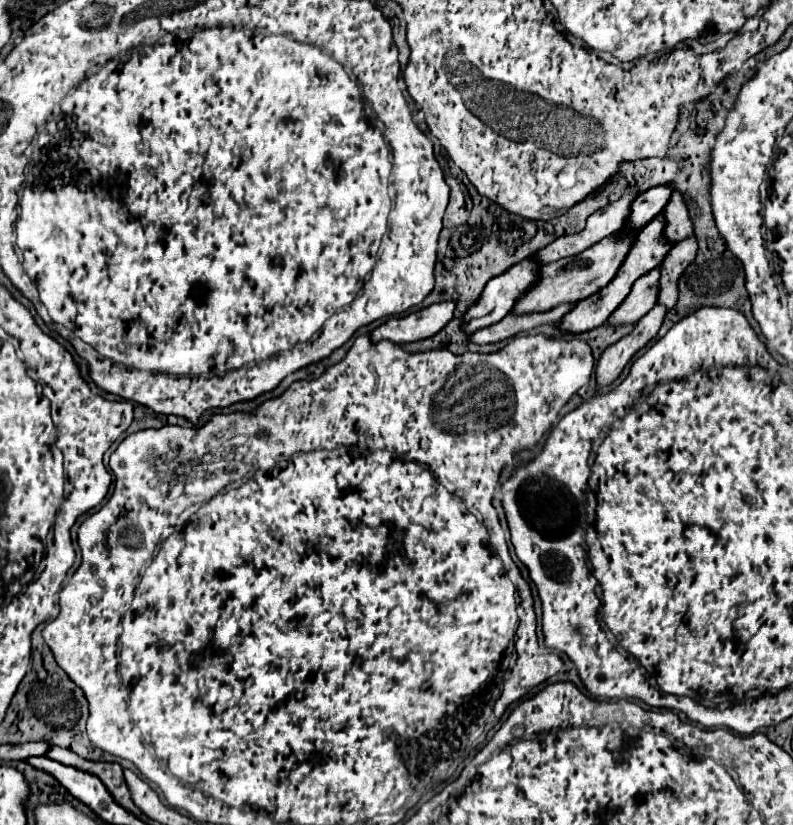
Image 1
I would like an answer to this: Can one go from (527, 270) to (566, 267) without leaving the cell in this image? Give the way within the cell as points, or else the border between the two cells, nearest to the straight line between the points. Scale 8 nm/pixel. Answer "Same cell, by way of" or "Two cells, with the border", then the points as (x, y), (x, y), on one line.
Two cells, with the border (512, 313), (516, 301), (525, 292), (528, 292), (529, 288), (533, 287), (533, 284), (536, 284), (540, 265)

